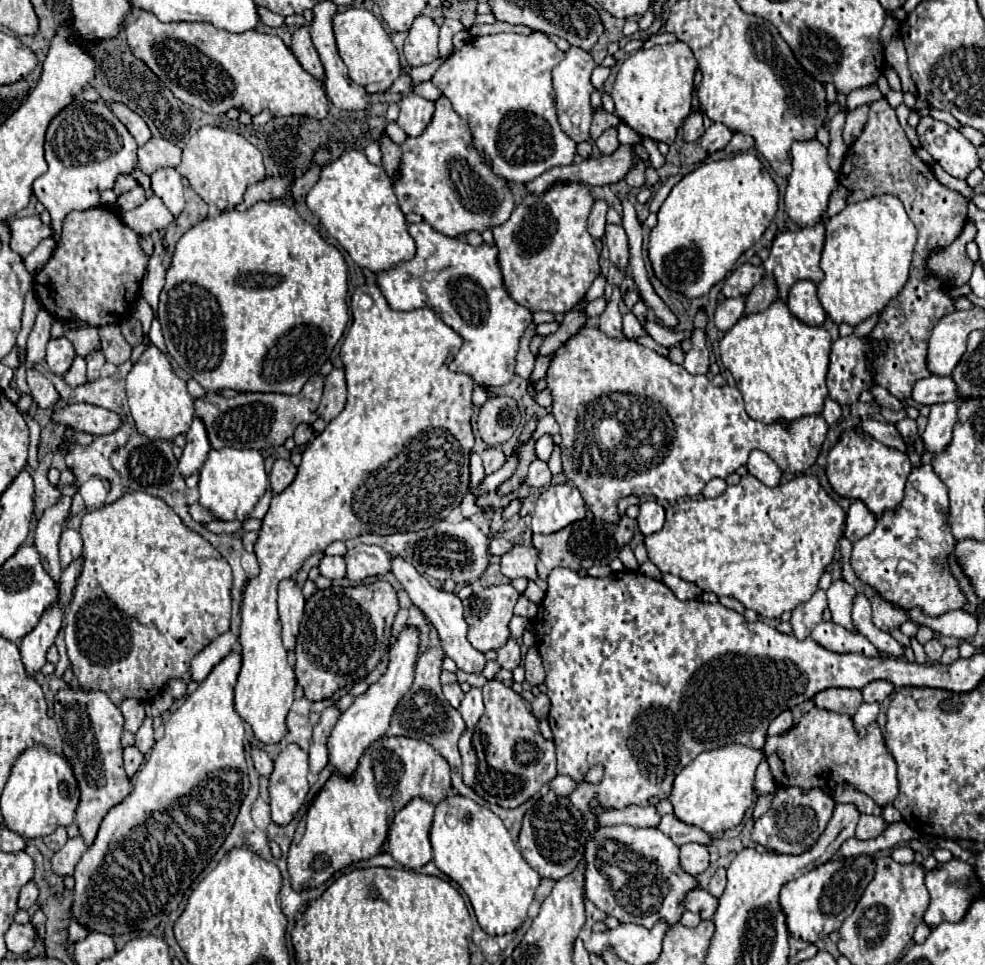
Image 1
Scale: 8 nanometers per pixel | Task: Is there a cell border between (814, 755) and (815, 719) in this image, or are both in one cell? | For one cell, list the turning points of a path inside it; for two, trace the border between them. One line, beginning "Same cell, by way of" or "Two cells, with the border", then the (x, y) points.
Same cell, by way of (814, 742)

